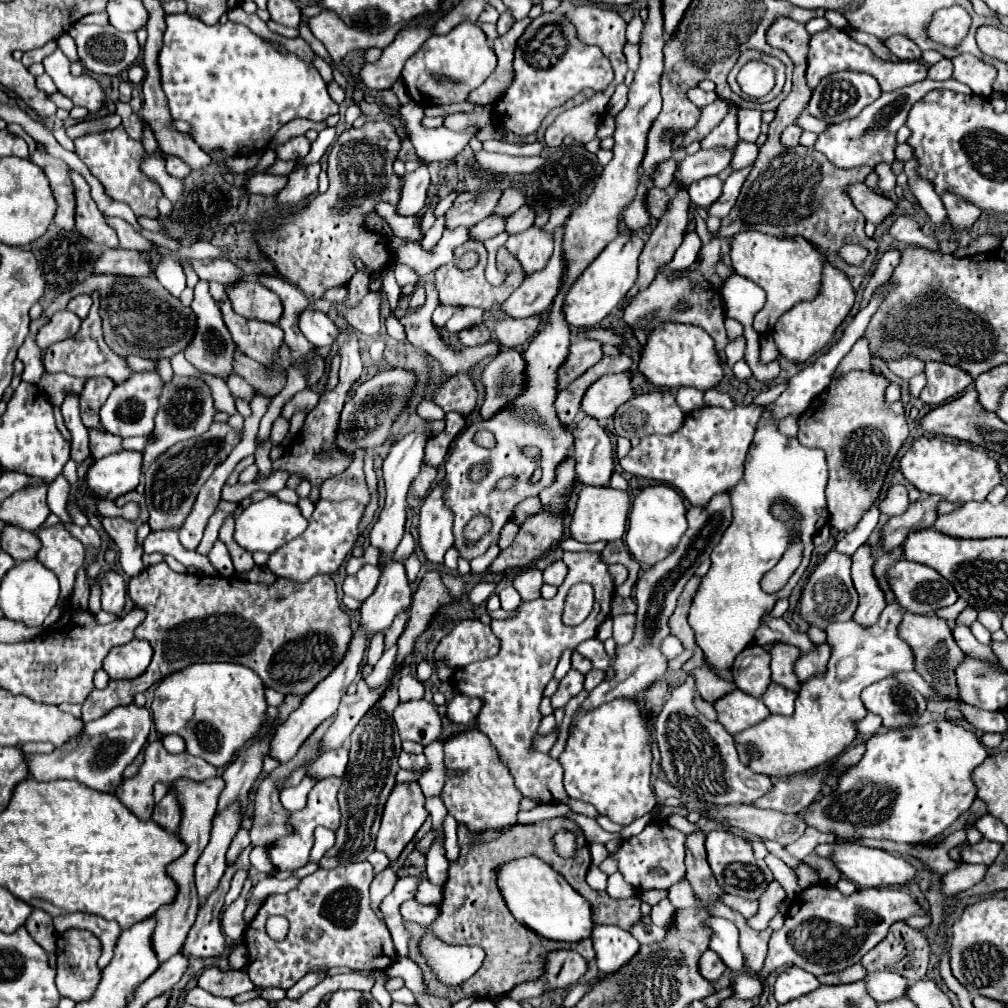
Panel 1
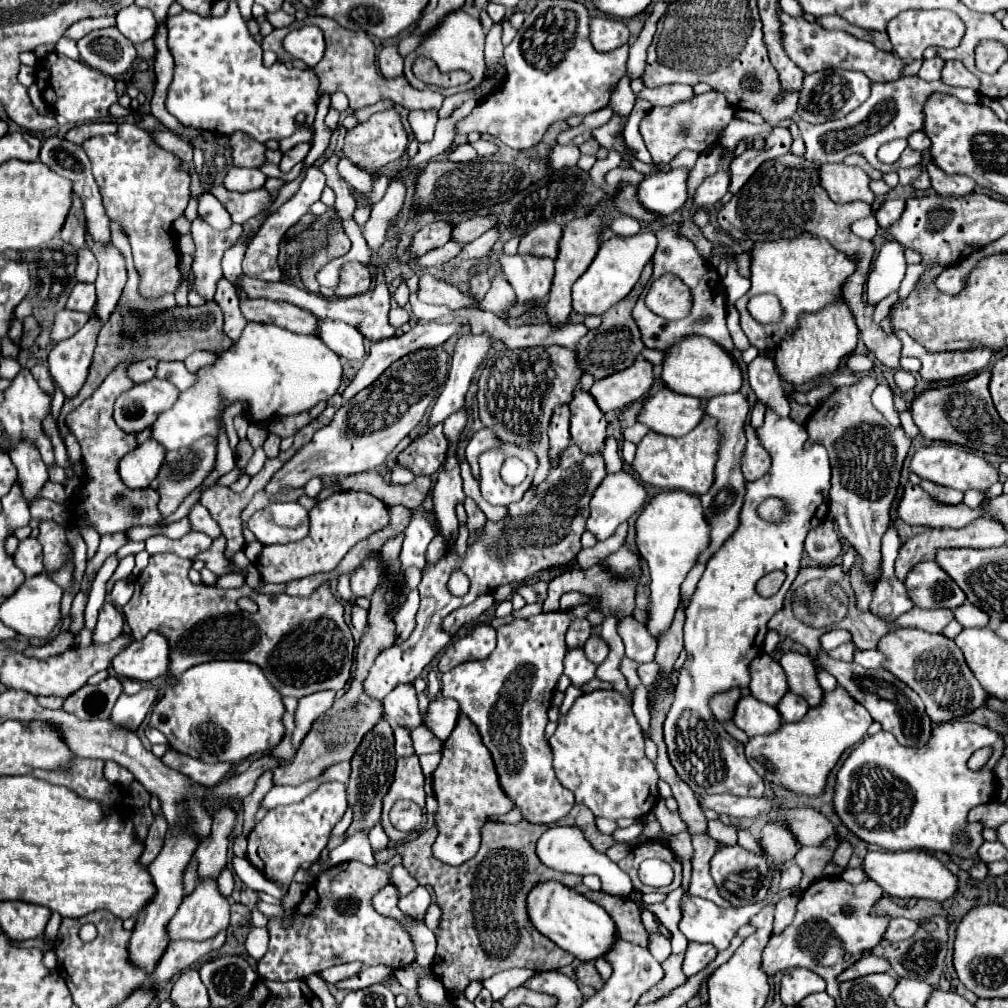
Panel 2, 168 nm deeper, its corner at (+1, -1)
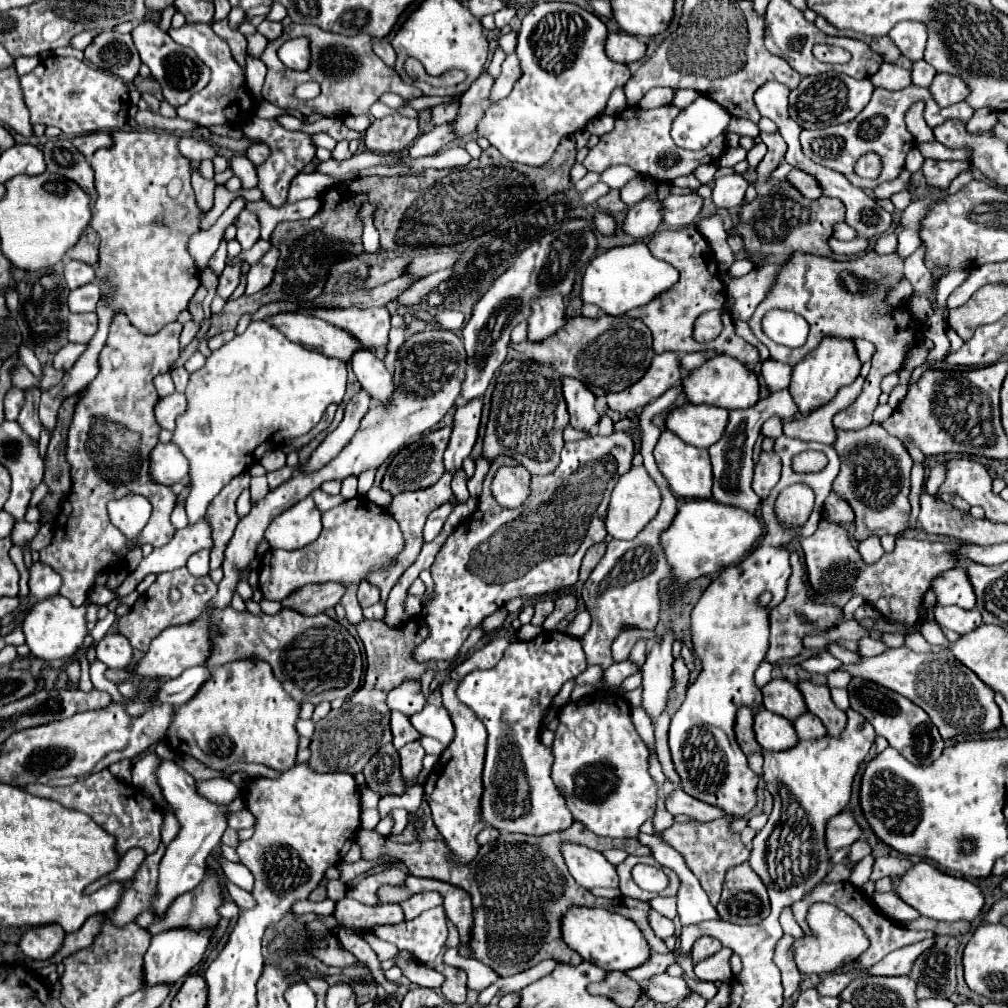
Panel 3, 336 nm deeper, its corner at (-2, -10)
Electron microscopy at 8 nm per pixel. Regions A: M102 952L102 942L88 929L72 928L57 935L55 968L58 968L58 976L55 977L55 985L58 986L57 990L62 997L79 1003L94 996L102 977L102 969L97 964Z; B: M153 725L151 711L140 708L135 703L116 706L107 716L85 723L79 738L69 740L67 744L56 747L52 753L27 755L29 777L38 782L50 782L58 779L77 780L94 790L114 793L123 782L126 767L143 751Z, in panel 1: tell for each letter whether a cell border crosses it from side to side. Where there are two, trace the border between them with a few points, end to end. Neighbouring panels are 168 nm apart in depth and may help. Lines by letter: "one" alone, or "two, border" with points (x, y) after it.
A: one
B: one

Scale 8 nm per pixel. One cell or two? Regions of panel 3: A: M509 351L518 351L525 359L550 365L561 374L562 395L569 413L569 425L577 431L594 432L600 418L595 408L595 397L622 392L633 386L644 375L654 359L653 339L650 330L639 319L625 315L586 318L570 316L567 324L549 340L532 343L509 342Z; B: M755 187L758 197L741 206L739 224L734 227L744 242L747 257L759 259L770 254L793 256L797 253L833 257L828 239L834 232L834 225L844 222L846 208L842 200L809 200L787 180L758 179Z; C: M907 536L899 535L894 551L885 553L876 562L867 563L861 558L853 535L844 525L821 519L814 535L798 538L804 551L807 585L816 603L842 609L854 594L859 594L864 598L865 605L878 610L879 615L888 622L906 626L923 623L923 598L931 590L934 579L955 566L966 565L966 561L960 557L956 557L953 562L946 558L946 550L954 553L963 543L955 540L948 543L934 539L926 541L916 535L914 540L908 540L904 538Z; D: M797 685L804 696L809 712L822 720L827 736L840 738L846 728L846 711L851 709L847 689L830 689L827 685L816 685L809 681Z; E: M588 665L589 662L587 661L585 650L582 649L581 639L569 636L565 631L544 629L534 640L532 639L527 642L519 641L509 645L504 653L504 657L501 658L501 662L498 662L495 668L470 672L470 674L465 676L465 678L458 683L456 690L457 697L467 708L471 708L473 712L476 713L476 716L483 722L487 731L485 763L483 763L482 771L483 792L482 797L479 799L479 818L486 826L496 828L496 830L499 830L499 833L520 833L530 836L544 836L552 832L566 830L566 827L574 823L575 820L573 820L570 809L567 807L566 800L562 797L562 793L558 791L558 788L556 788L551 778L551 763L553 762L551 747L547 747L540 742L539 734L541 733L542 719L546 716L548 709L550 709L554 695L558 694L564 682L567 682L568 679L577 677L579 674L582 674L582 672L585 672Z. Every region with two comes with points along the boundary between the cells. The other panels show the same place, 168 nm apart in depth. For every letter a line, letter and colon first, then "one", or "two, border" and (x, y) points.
A: two, border (561, 375), (567, 374), (570, 377), (575, 377), (595, 396)
B: one
C: one
D: two, border (831, 689), (830, 697), (833, 703), (845, 712)
E: one

